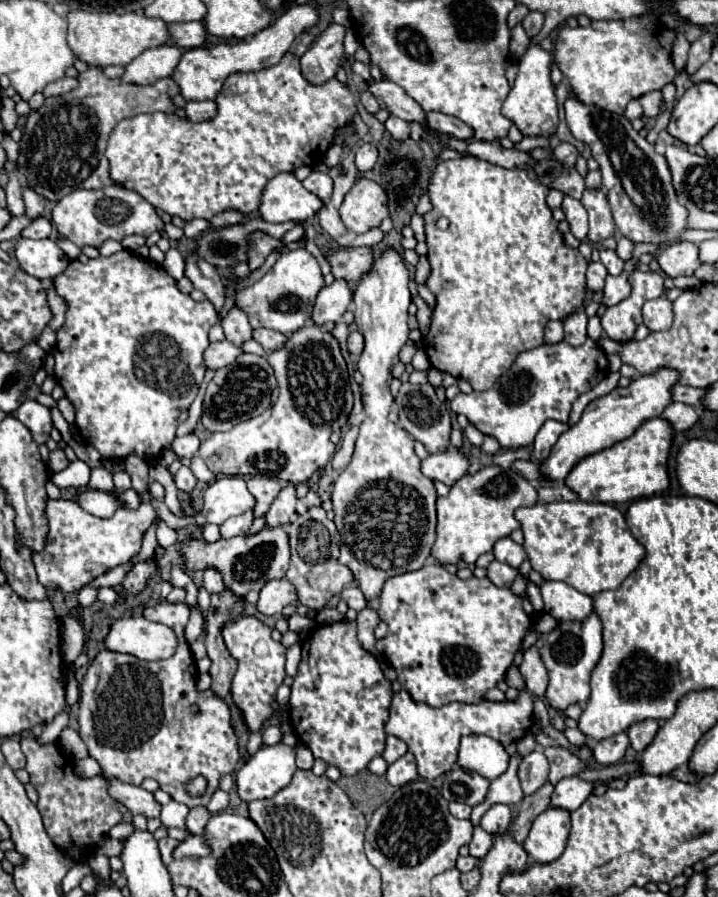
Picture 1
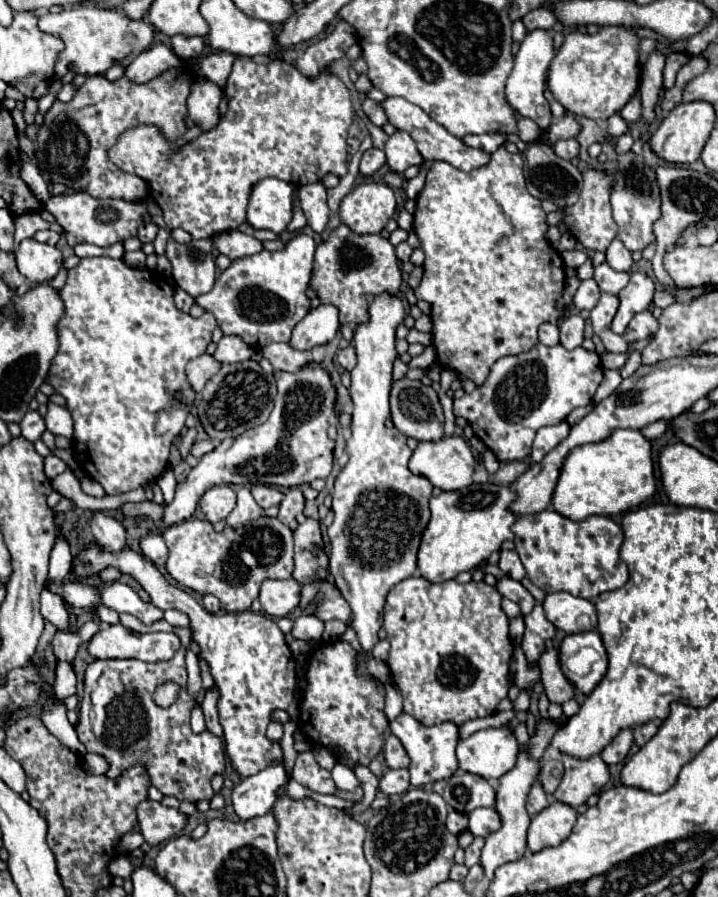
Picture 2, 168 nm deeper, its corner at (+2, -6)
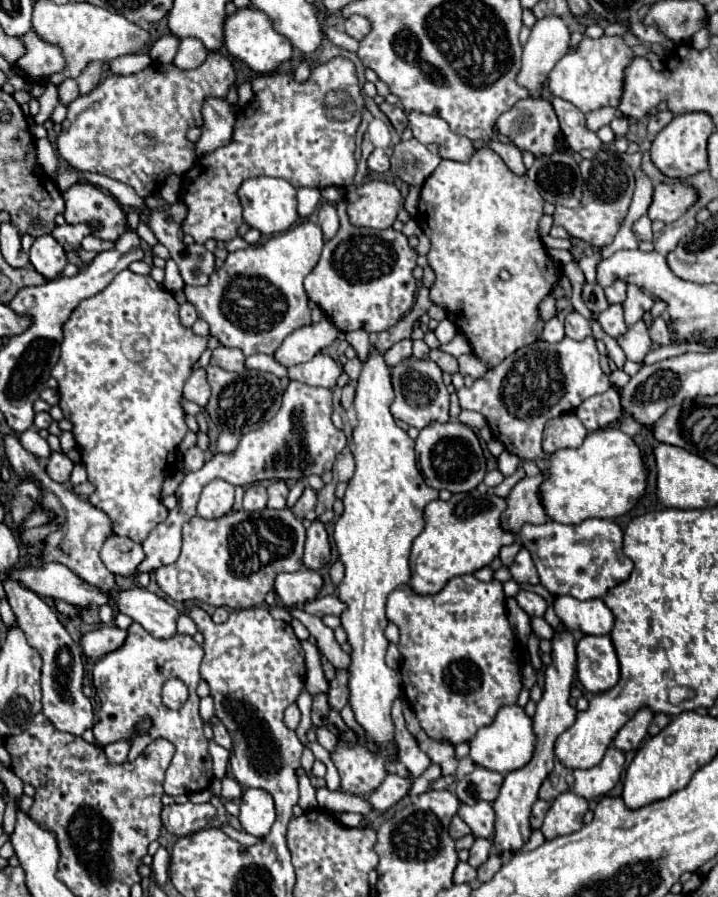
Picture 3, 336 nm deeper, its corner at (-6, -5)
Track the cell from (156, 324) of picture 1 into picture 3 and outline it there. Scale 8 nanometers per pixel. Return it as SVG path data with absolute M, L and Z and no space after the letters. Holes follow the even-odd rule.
M129 269L121 271L115 275L115 279L101 291L97 293L95 297L89 297L85 301L81 301L75 311L71 313L71 317L65 321L63 325L63 343L61 343L61 357L57 361L57 365L53 367L51 371L51 377L57 379L59 383L59 395L61 395L61 401L59 401L59 407L63 409L63 415L65 419L69 419L73 423L73 437L77 441L77 451L81 453L81 461L87 469L87 477L89 481L95 485L95 491L89 495L89 503L95 505L97 509L105 511L111 521L113 521L113 531L117 535L123 535L123 537L129 537L137 543L143 543L145 537L151 533L151 529L155 529L161 521L165 521L167 517L167 509L163 507L161 503L161 485L163 481L167 479L167 473L175 473L177 467L175 461L177 461L177 447L179 443L183 441L185 433L189 431L187 425L185 425L185 411L181 407L181 397L183 397L183 383L187 381L189 373L191 373L191 367L193 363L201 357L201 353L207 349L207 339L209 337L199 337L195 335L191 329L185 329L181 323L179 323L179 305L175 301L175 297L169 293L169 291L161 291L159 285L153 281L151 275L137 275Z

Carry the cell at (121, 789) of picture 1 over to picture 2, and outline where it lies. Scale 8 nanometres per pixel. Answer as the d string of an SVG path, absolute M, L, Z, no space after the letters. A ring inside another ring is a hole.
M147 798L137 806L137 822L139 832L143 834L147 844L157 846L179 834L187 822L187 816L183 816L175 808L165 808L159 802Z

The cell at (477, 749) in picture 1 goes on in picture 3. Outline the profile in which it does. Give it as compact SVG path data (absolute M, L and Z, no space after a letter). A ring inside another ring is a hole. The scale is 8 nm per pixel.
M505 705L499 709L497 717L493 719L491 725L481 727L475 735L475 739L469 743L471 753L469 757L473 763L497 771L497 773L509 773L515 769L521 769L529 763L533 749L535 749L535 733L533 733L533 719L527 717L525 709L519 705Z

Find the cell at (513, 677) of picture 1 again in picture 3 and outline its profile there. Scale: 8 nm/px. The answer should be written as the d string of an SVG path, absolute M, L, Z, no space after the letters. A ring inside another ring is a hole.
M609 745L603 761L591 769L577 769L575 771L575 785L573 791L585 799L599 799L607 795L619 781L621 771L625 765L625 755Z

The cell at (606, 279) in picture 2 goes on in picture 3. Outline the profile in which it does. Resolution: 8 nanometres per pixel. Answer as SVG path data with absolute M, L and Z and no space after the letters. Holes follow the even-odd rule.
M615 281L611 287L605 289L605 295L607 295L607 301L613 305L613 303L623 303L625 301L625 289L627 289L627 283L625 281Z

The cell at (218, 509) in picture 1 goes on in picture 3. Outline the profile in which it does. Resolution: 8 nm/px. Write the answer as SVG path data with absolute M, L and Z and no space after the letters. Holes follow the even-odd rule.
M211 481L205 485L199 505L197 505L197 515L203 519L217 519L223 517L231 511L233 507L233 491L235 487L229 485L227 481Z

